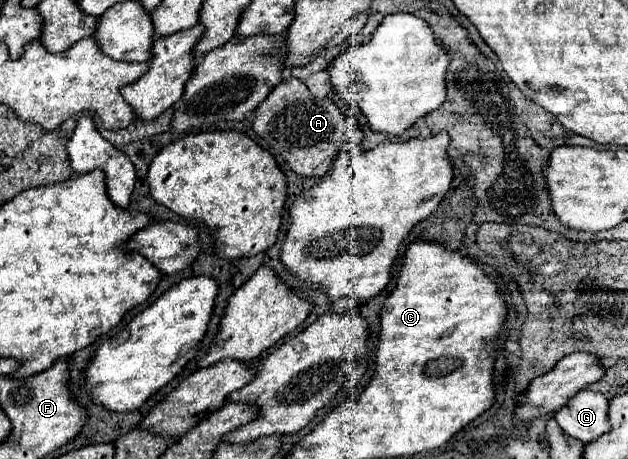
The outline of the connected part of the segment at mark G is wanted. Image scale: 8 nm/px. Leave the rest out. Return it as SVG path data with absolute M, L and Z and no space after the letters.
M583 388L553 418L569 436L591 442L609 430L607 406L609 402L601 392Z

